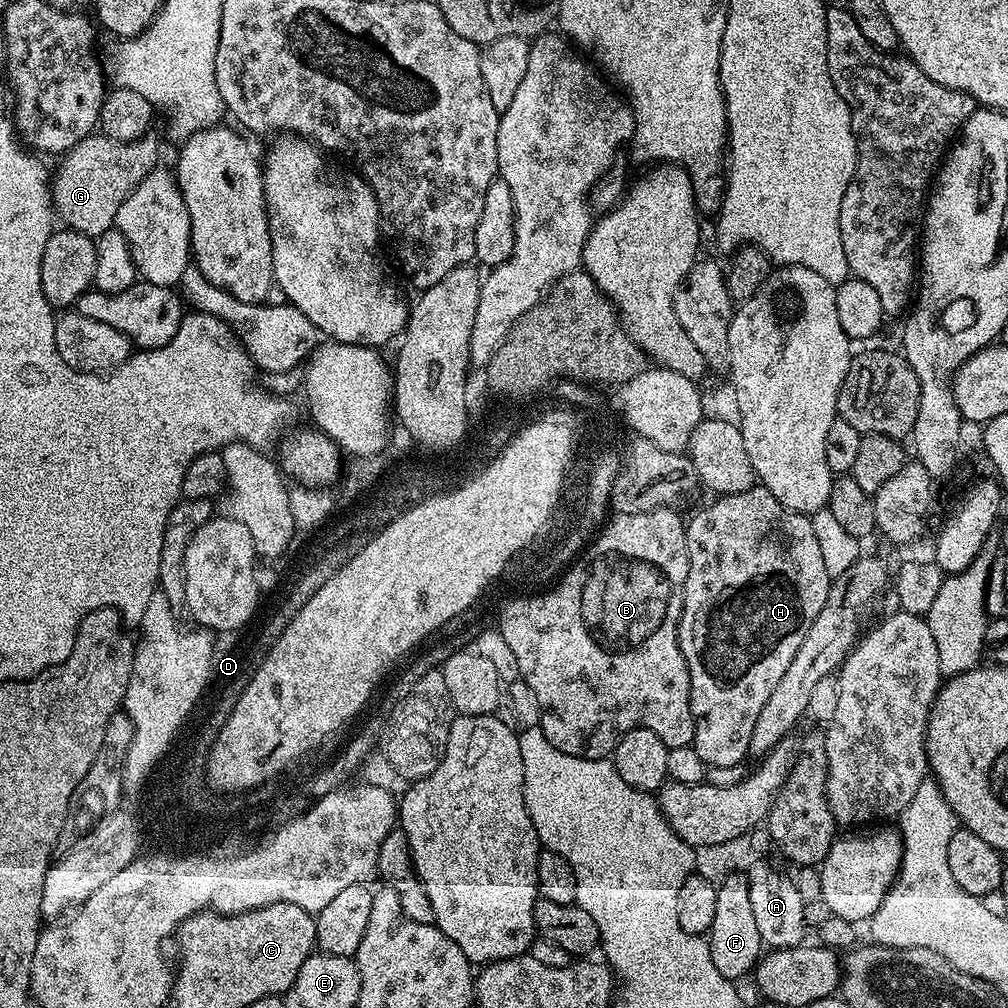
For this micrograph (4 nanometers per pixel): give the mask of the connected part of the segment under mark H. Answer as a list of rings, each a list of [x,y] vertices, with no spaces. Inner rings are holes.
[[[753,486],[750,490],[742,490],[738,494],[729,496],[720,494],[715,499],[713,504],[708,504],[701,512],[694,513],[692,520],[690,516],[686,524],[688,577],[682,598],[682,614],[680,621],[676,623],[678,646],[682,650],[682,658],[686,658],[686,666],[690,674],[690,710],[692,717],[696,719],[696,729],[690,746],[709,769],[732,768],[735,764],[746,760],[750,734],[754,734],[754,722],[758,722],[758,714],[762,714],[762,706],[766,706],[766,701],[770,699],[774,686],[778,686],[782,674],[786,674],[790,662],[794,662],[794,654],[798,654],[798,646],[802,646],[806,633],[810,631],[810,626],[814,626],[814,618],[818,618],[822,606],[826,606],[826,598],[833,581],[833,577],[829,576],[826,566],[822,563],[822,546],[818,546],[814,526],[805,513],[795,512],[782,506],[782,502],[778,502],[778,498],[774,498],[774,494],[770,494],[770,490],[762,486]]]

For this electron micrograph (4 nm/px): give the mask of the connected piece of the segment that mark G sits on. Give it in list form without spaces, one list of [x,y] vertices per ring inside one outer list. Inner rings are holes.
[[[103,134],[82,138],[70,151],[63,153],[60,169],[50,180],[55,215],[65,220],[73,232],[93,238],[110,230],[121,215],[130,194],[151,172],[157,171],[160,144],[149,134],[134,142],[118,142]]]

